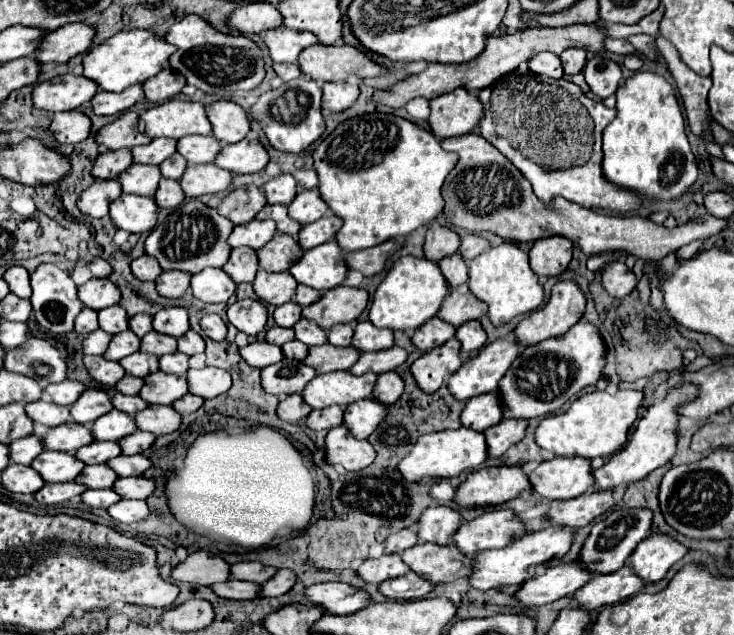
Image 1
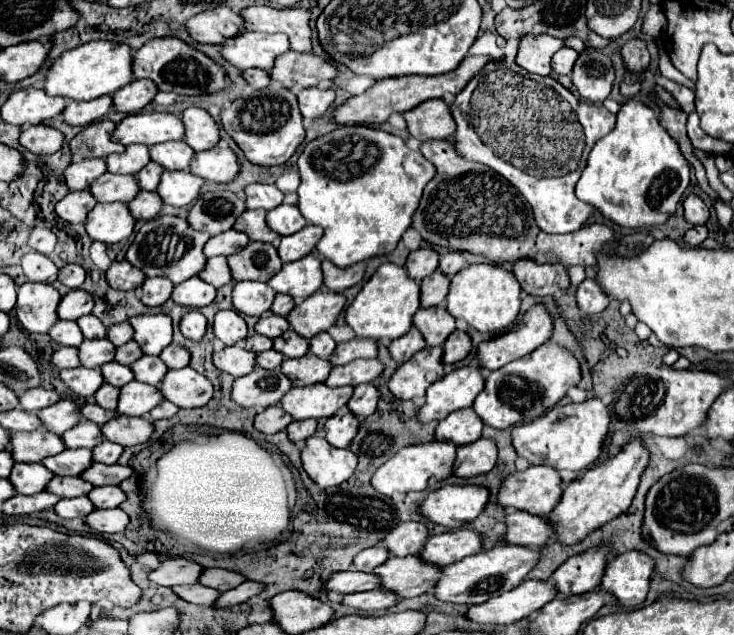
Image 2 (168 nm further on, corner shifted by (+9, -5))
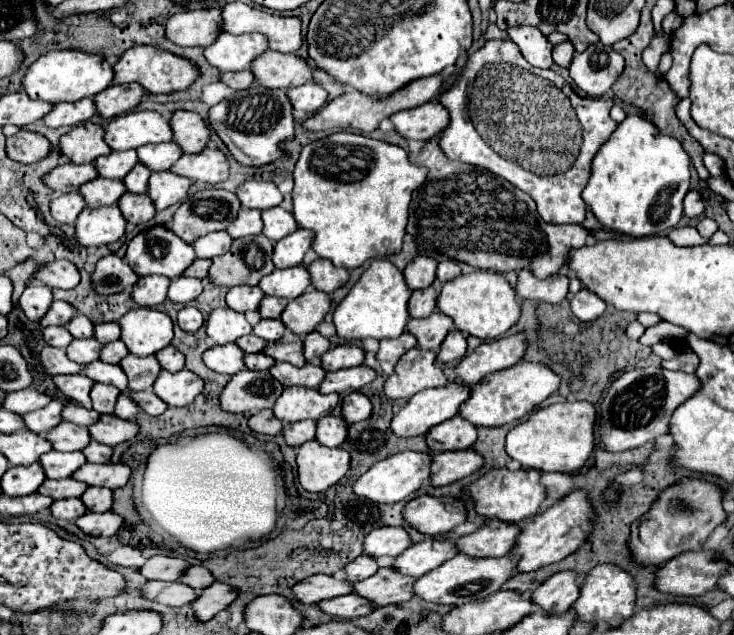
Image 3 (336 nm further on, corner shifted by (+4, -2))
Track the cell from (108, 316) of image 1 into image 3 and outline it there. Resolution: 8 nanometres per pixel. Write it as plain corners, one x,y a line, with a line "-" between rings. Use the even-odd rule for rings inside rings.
74,316
70,322
68,322
68,332
74,336
74,338
90,338
92,336
92,330
94,330
94,324
86,318
86,316

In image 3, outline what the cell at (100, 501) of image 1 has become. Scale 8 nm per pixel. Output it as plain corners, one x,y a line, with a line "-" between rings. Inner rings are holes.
66,498
66,500
56,500
50,506
50,514
56,520
70,520
74,522
76,518
80,518
86,512
86,506
82,504
80,498

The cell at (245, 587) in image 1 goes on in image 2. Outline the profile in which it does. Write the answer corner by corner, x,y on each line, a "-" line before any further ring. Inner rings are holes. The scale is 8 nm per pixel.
201,583
187,585
187,587
179,585
179,587
173,587
173,591
175,591
181,599
185,599
185,601
189,601
189,603
195,603
195,605
199,605
199,603
215,605
215,599
219,599
219,595
221,595
219,591
211,591
211,587
203,587

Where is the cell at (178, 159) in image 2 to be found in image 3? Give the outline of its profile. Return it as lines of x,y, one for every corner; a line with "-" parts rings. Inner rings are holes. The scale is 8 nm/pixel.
174,142
146,144
146,146
140,146
136,152
138,152
138,162
148,166
152,172
168,170
182,156
180,146

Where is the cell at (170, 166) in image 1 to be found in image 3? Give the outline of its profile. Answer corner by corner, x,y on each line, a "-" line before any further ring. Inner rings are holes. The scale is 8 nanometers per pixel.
136,164
126,176
124,176
124,186
126,186
126,192
132,192
132,194
142,194
148,186
148,176
152,172
144,166
144,164

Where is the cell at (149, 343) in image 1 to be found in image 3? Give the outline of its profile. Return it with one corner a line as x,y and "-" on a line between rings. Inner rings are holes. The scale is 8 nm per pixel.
116,340
116,342
104,344
104,348
100,352
100,360
102,362
108,362
108,364
118,364
126,354
128,354
126,346
120,344
120,340

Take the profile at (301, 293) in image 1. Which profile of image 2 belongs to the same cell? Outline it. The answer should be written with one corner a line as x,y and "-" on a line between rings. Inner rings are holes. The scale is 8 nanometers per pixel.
279,293
277,297
275,297
275,301
273,301
273,305
271,305
271,311
273,313
277,313
277,315
283,315
283,317
287,317
289,315
289,311
295,307
295,301
289,297
289,295
283,295
283,293

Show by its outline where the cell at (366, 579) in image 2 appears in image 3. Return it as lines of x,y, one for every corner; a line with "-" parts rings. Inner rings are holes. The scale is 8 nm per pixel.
316,574
308,580
302,580
300,584
292,586
292,592
300,604
318,604
320,600
350,594
352,584
346,580
336,580
334,576

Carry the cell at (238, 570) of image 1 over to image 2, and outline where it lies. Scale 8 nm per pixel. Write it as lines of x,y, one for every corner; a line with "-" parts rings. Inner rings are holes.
205,569
201,579
199,579
203,585
207,587
213,587
217,591
229,591
231,587
243,583
243,575
237,573
237,571
227,571
227,569

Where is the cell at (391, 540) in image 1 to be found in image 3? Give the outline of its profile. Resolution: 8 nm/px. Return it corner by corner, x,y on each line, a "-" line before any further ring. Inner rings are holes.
358,556
356,560
352,560
350,564
346,564
344,572
346,572
346,580
348,582
358,582
358,580
364,580
368,576
372,576
374,572
378,570
378,564
376,560
372,560
370,556

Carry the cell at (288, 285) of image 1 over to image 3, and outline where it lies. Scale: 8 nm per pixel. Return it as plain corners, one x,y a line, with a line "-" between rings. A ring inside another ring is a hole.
240,286
240,288
228,290
226,304
236,312
248,312
248,310
256,310
262,298
264,298
264,292
258,286

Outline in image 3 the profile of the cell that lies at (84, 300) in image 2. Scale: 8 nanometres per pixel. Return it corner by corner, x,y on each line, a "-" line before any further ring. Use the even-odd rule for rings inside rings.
56,300
56,302
50,306
50,310
44,314
44,320
40,320
38,324
40,324
42,328
46,328
46,326
66,326
74,314
76,314
76,310
74,310
68,302

